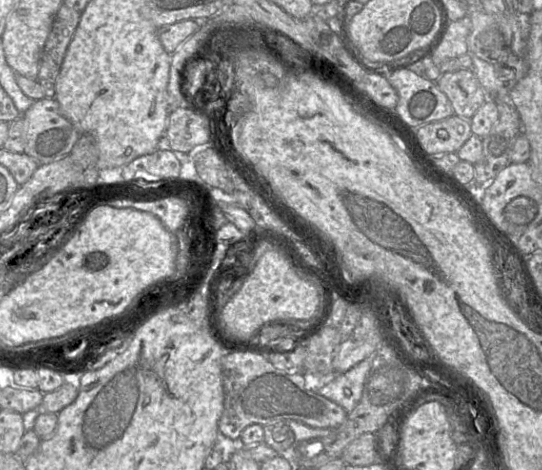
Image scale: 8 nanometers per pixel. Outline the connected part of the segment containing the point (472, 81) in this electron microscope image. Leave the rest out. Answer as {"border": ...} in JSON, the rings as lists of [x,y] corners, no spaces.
{"border":[[[471,69],[446,72],[436,81],[439,89],[448,97],[454,114],[471,119],[489,99]]]}

